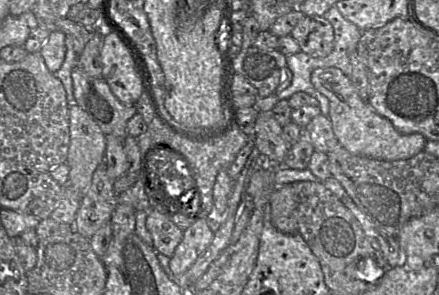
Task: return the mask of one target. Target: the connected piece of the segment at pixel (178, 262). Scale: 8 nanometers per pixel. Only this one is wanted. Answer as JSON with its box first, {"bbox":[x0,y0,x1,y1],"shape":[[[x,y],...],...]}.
{"bbox":[169,217,214,277],"shape":[[[196,217],[193,224],[183,232],[183,238],[170,257],[169,267],[173,276],[179,277],[185,273],[197,258],[211,244],[214,232],[207,220]]]}

